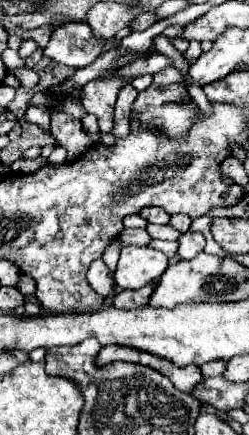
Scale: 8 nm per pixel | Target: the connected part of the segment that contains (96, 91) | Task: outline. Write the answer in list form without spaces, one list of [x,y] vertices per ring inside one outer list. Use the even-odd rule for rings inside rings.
[[[154,42],[150,44],[148,50],[144,52],[132,52],[126,50],[108,72],[100,74],[96,80],[88,82],[82,90],[82,106],[88,114],[94,114],[98,118],[98,126],[102,132],[110,132],[112,130],[112,112],[114,112],[114,102],[116,102],[116,94],[122,86],[126,86],[128,82],[124,82],[124,78],[120,76],[120,68],[124,68],[126,64],[132,64],[136,58],[144,58],[150,52],[158,52]]]

